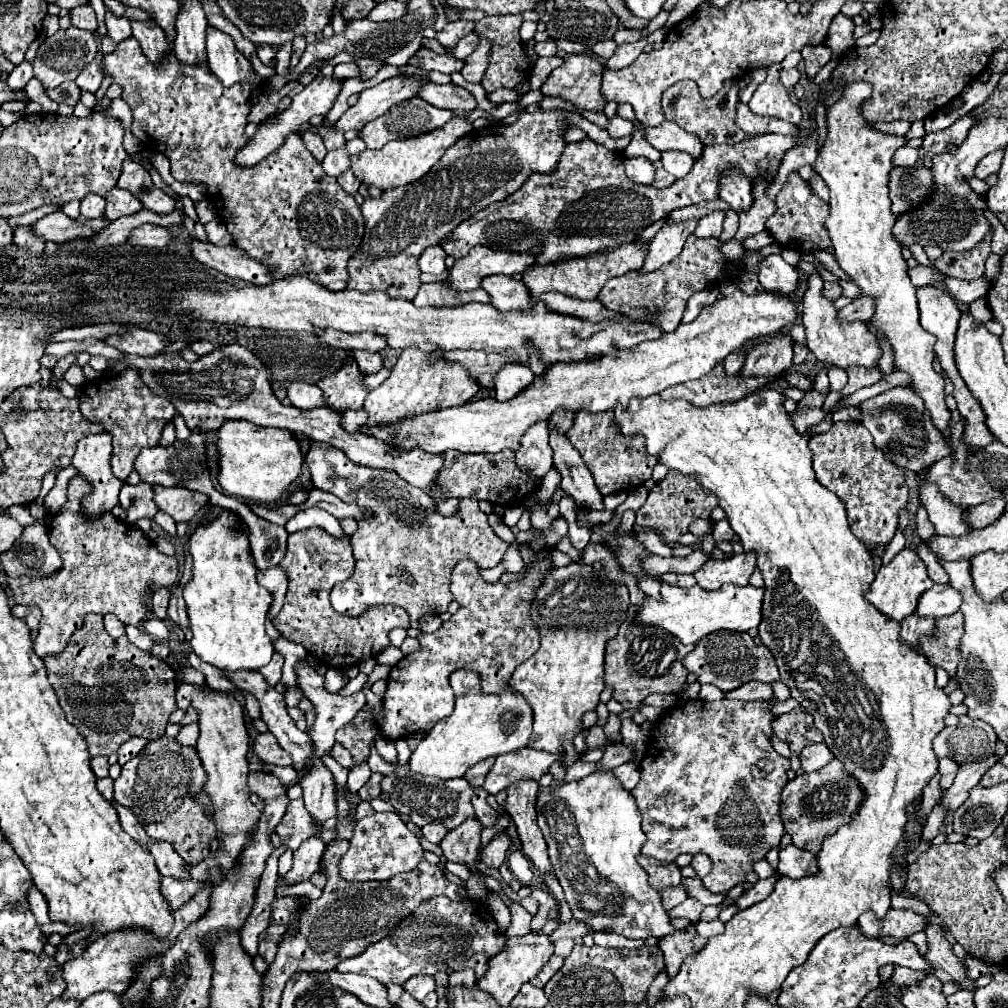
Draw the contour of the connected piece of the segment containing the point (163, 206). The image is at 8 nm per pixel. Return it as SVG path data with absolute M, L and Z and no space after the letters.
M131 157L123 161L123 171L117 181L117 187L131 191L143 203L143 207L153 213L169 215L175 209L175 199L163 193L161 189L157 189L151 181L149 171Z

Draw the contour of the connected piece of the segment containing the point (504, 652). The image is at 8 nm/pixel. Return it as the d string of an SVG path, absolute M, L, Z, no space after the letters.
M541 555L527 571L525 579L503 585L485 583L473 561L461 561L451 577L451 593L459 603L459 611L435 633L421 633L417 639L423 649L405 655L395 667L391 667L389 687L381 707L383 717L375 721L379 733L389 741L397 741L417 731L427 733L437 721L447 719L455 705L449 675L457 669L479 673L481 687L487 691L497 691L501 685L505 689L517 665L527 661L539 647L539 633L529 619L529 601L549 567L553 567L549 557Z

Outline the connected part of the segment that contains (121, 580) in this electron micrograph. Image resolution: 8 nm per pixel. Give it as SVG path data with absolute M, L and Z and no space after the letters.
M75 475L67 485L67 503L49 517L49 541L63 559L63 567L59 571L39 579L29 575L5 575L5 585L13 597L13 603L37 605L43 613L39 635L33 641L33 649L39 657L63 651L73 631L83 625L87 613L113 613L125 625L141 627L151 617L151 611L143 603L147 593L155 595L159 589L171 589L179 575L177 557L161 553L137 525L119 521L109 511L101 513L101 519L87 521L81 501L91 491L91 483L83 475Z

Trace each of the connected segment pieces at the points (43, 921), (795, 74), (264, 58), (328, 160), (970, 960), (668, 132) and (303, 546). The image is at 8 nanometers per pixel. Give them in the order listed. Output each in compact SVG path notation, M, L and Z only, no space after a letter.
M29 887L27 891L27 903L29 903L29 909L31 913L35 915L37 919L37 925L43 933L71 933L69 927L65 927L63 923L57 923L57 925L51 925L51 919L49 919L49 913L47 913L47 903L45 903L45 897L41 895L41 891L37 887Z
M792 68L789 70L781 70L780 80L787 90L794 87L794 85L799 81L801 73L797 68Z
M260 45L256 48L256 53L261 62L269 67L273 67L275 69L275 54L279 48L272 45Z
M345 147L343 149L335 149L335 151L329 151L325 155L325 159L323 159L323 169L331 177L343 175L345 171L349 171L349 167L351 167L349 165L349 153L347 153Z
M965 957L963 959L963 963L965 963L965 973L967 973L967 977L969 979L977 979L977 977L981 977L981 975L987 975L987 973L993 973L993 971L999 971L999 967L987 967L983 961L979 961L979 959L975 959L975 957Z
M665 121L661 127L653 127L653 129L645 127L645 133L647 133L647 141L659 151L685 151L695 159L699 159L703 153L701 139L677 127L677 123Z
M319 527L297 531L289 535L287 553L279 567L289 575L289 587L285 603L273 619L273 625L279 629L281 637L303 645L307 653L313 655L325 667L341 667L343 671L347 671L353 665L361 665L363 661L377 657L391 645L391 629L409 629L409 615L405 613L405 609L395 605L373 605L365 615L357 619L333 611L333 607L329 605L329 593L333 585L349 579L355 567L355 557L349 547L349 539L335 539Z

